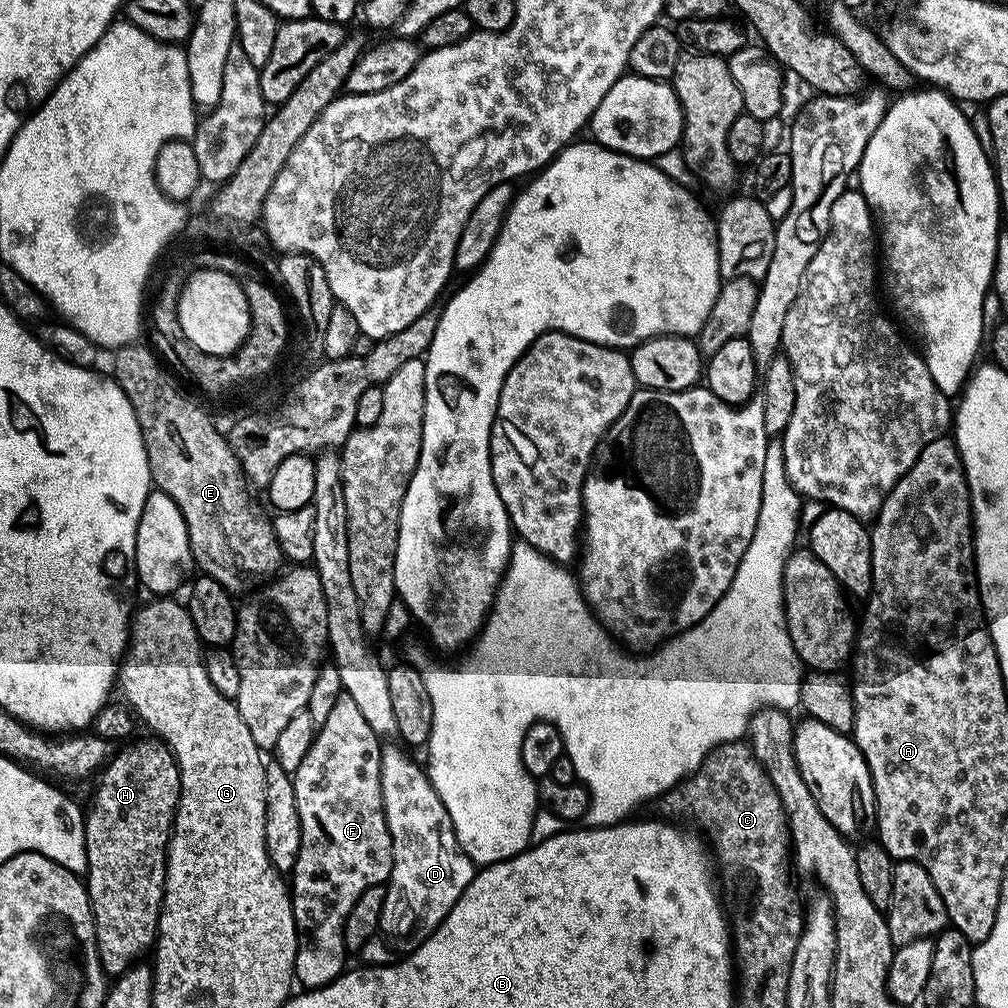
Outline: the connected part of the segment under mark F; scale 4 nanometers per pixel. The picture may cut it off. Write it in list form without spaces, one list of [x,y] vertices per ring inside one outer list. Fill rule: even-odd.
[[[347,694],[338,696],[334,706],[331,707],[330,714],[327,715],[326,722],[316,729],[316,737],[306,750],[306,758],[302,758],[302,766],[292,773],[294,782],[294,798],[298,798],[298,818],[300,819],[300,829],[302,830],[302,846],[298,854],[298,862],[290,873],[290,891],[292,893],[292,909],[296,919],[296,961],[294,962],[294,976],[297,981],[304,983],[305,989],[321,988],[330,981],[337,980],[340,973],[345,971],[344,956],[346,949],[344,947],[344,923],[346,914],[350,914],[354,902],[362,898],[362,894],[370,886],[375,884],[384,884],[388,875],[392,872],[392,839],[390,830],[386,826],[386,814],[384,813],[384,799],[382,798],[382,778],[380,777],[380,753],[382,743],[376,737],[376,732],[372,729],[372,724],[368,721],[368,716],[363,712],[361,701],[350,698]]]

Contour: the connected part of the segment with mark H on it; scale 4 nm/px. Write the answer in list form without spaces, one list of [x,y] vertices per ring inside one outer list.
[[[159,738],[140,740],[129,748],[115,753],[104,765],[99,773],[100,781],[96,784],[96,793],[92,796],[92,805],[87,805],[84,817],[84,837],[86,838],[86,887],[88,897],[92,903],[92,916],[96,920],[96,948],[100,951],[100,967],[104,969],[105,977],[119,978],[129,967],[141,959],[144,951],[151,949],[156,942],[156,930],[160,922],[160,908],[164,904],[164,865],[166,863],[166,849],[170,843],[172,824],[176,821],[176,803],[180,800],[180,768],[176,765],[176,758],[171,748]]]

